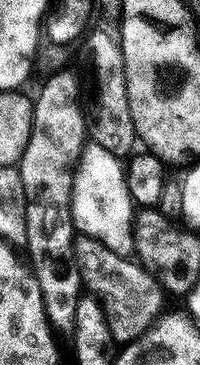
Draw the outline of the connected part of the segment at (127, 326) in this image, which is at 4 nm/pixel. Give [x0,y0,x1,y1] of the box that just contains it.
[76,234,166,345]

